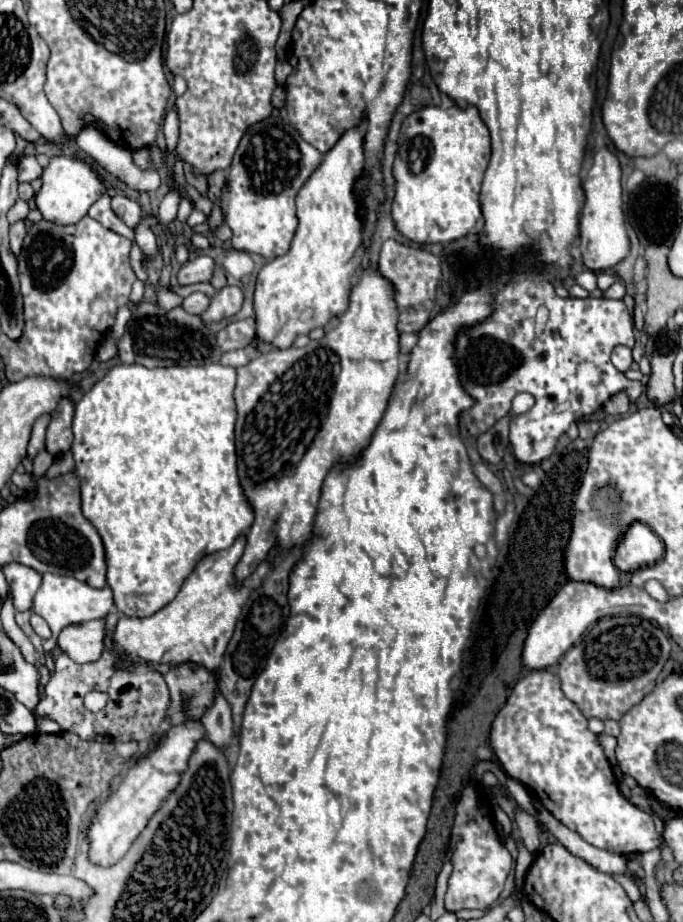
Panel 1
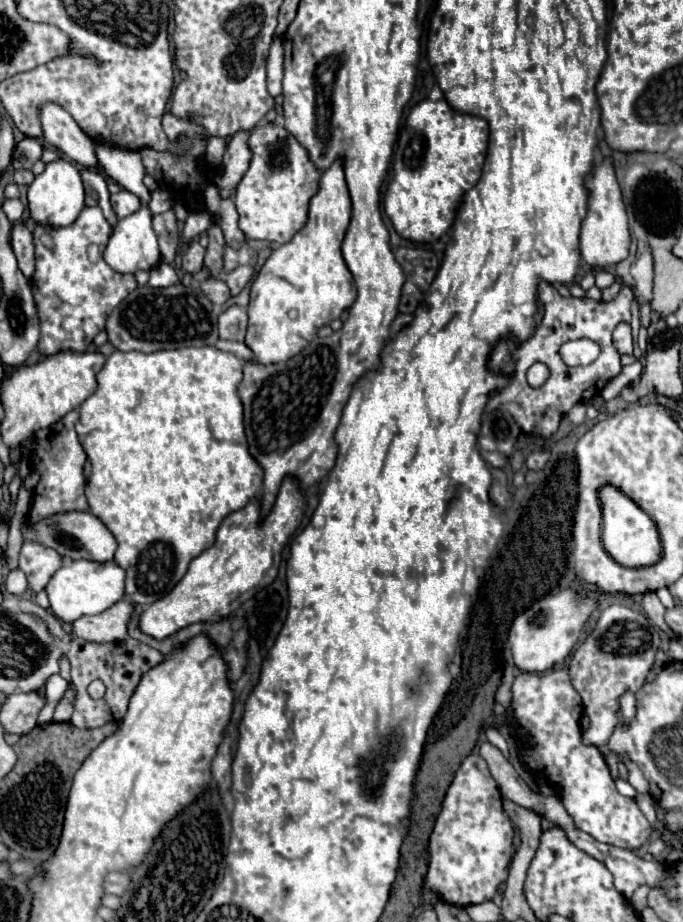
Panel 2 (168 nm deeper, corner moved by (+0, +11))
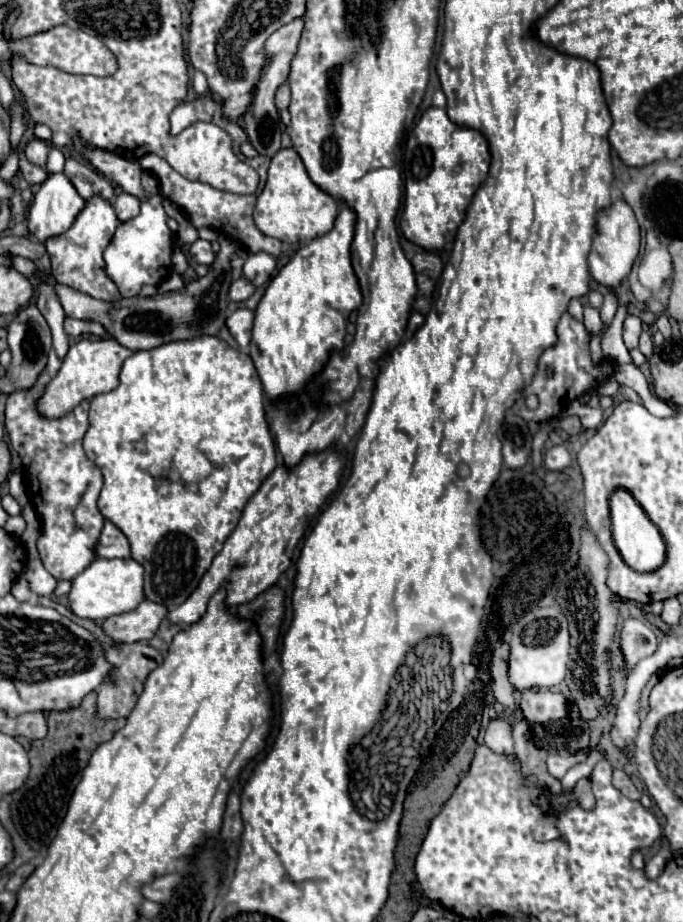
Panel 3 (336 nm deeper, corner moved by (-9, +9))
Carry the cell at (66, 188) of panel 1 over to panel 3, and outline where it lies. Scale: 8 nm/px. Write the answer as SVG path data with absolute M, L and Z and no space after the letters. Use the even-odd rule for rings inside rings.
M53 174L47 178L33 198L29 208L27 228L31 236L45 242L51 236L59 236L73 224L73 218L81 212L85 200L65 174Z

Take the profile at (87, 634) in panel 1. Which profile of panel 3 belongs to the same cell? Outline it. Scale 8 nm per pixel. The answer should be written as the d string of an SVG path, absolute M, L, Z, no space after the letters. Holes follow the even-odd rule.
M143 600L135 610L111 616L103 622L103 630L115 640L115 642L141 642L141 640L151 640L157 630L161 620L167 616L167 608L163 604Z

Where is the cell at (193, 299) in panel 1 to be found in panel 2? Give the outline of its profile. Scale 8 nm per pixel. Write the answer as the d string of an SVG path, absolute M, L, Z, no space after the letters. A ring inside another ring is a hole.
M208 278L208 280L200 282L200 290L204 292L204 296L206 296L212 304L224 304L224 302L230 298L228 286L224 284L224 280Z

